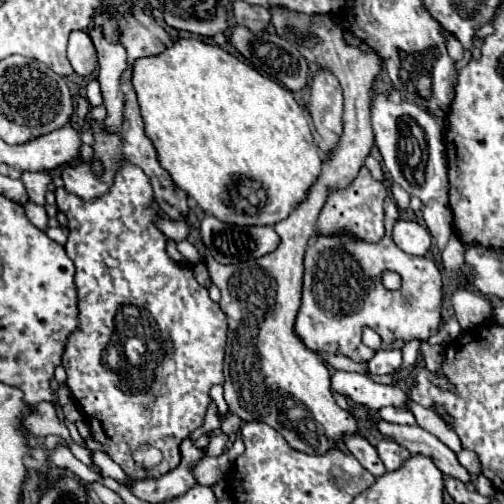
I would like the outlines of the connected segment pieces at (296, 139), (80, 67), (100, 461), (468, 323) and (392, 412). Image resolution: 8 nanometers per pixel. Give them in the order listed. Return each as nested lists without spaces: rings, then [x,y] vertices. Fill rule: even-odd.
[[[189,37],[187,39],[177,39],[171,47],[167,47],[159,55],[137,59],[133,63],[131,83],[133,83],[133,89],[137,93],[137,103],[139,103],[139,109],[141,109],[143,123],[145,123],[145,133],[151,139],[151,143],[155,145],[155,149],[157,149],[157,157],[159,157],[161,167],[169,171],[169,175],[173,177],[173,183],[179,189],[183,189],[189,197],[193,197],[205,213],[211,213],[211,215],[215,215],[217,219],[221,219],[225,223],[275,225],[277,221],[285,219],[295,209],[295,205],[299,205],[305,199],[309,187],[313,185],[313,181],[317,179],[317,175],[321,171],[321,151],[315,149],[311,129],[309,129],[309,121],[305,117],[305,111],[297,105],[293,93],[289,89],[281,87],[279,83],[263,77],[249,63],[233,57],[231,53],[227,53],[225,49],[221,49],[217,45],[207,45],[203,41],[189,39]]]
[[[77,29],[69,35],[67,57],[77,75],[87,77],[97,69],[97,51],[95,51],[95,45],[91,43],[91,37],[87,31]]]
[[[99,449],[93,451],[93,463],[99,467],[103,477],[111,477],[111,479],[115,479],[119,483],[125,483],[125,479],[127,479],[125,471],[105,451],[99,451]]]
[[[457,287],[451,295],[455,317],[463,329],[485,325],[493,317],[493,305],[483,297],[465,287]]]
[[[383,407],[379,411],[379,415],[385,419],[385,421],[391,421],[391,423],[405,423],[405,425],[413,425],[415,423],[415,417],[411,411],[407,411],[405,407]]]

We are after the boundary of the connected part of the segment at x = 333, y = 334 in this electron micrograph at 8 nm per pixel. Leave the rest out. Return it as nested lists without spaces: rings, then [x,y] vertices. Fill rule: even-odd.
[[[387,201],[385,209],[385,235],[377,243],[369,243],[363,239],[357,239],[353,235],[335,233],[335,235],[315,235],[315,241],[309,245],[305,253],[305,277],[303,277],[303,303],[295,319],[295,335],[303,341],[307,349],[313,353],[331,353],[331,355],[345,355],[353,361],[367,363],[375,351],[365,347],[361,341],[361,329],[367,325],[373,331],[377,331],[383,339],[383,349],[401,349],[405,343],[419,339],[427,341],[433,331],[441,325],[441,299],[443,299],[443,279],[437,269],[437,265],[427,257],[417,257],[401,251],[393,237],[391,229],[399,217],[399,209],[395,201]],[[393,271],[401,275],[401,289],[391,291],[383,287],[383,273]],[[405,297],[411,299],[411,303],[405,301]]]

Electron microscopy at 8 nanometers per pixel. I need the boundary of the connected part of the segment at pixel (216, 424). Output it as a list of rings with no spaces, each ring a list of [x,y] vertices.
[[[211,401],[211,405],[209,405],[209,411],[207,411],[207,415],[205,415],[205,421],[203,421],[203,425],[197,429],[197,431],[193,431],[193,439],[197,437],[201,437],[201,435],[205,435],[207,431],[211,431],[211,429],[219,429],[221,427],[221,421],[219,421],[219,417],[217,417],[217,403],[215,401]]]

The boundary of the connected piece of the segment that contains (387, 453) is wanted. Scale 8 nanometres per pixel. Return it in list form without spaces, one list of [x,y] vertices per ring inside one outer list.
[[[383,439],[383,441],[377,445],[377,453],[379,453],[383,465],[387,467],[387,471],[395,471],[395,469],[401,467],[401,463],[411,455],[409,451],[405,451],[401,445],[397,445],[397,443],[391,441],[391,439]]]

